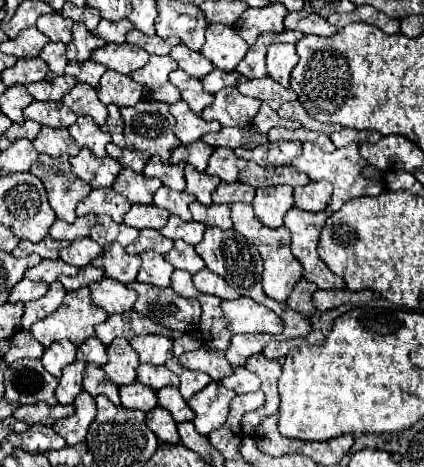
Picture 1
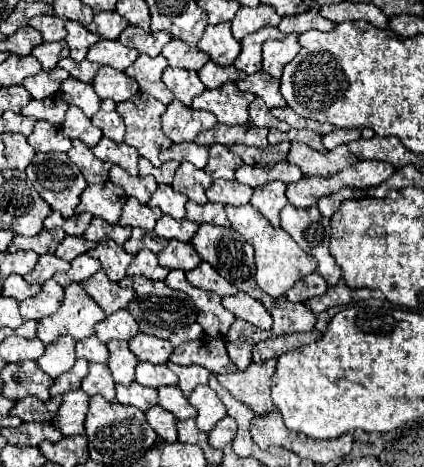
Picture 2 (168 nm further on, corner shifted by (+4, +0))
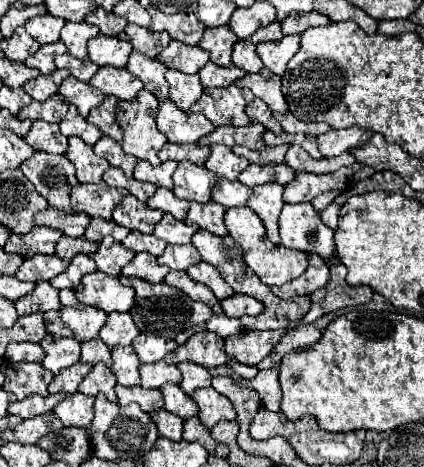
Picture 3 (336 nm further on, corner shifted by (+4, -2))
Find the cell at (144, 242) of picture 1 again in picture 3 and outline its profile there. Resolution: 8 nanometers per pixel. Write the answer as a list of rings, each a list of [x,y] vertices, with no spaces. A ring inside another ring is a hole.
[[[130,232],[122,244],[126,248],[130,248],[132,252],[148,252],[152,256],[160,256],[166,248],[166,242],[164,240],[158,240],[156,236],[152,234],[142,234],[142,232]]]

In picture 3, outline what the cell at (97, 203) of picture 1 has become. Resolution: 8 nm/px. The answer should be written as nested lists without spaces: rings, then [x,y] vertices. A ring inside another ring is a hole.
[[[104,182],[100,184],[78,184],[72,192],[72,210],[86,212],[90,218],[98,216],[112,220],[112,210],[128,192],[112,188]]]

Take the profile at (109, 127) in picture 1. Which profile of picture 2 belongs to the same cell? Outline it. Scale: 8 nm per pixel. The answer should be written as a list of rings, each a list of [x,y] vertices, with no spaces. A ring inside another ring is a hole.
[[[102,100],[100,110],[92,118],[92,124],[96,128],[100,128],[106,138],[110,138],[114,142],[124,140],[124,122],[122,122],[120,114],[116,112],[116,104],[112,100]]]

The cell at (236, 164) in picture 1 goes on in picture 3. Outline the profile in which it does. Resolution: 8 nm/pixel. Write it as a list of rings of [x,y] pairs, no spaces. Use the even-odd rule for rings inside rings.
[[[212,146],[212,154],[208,156],[204,164],[210,172],[214,172],[218,178],[236,180],[238,174],[248,166],[248,162],[242,156],[236,156],[228,146]]]

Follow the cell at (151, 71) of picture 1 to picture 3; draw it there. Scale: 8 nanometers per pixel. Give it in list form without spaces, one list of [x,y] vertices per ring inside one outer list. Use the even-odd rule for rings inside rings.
[[[134,50],[130,54],[126,70],[130,74],[134,74],[136,78],[140,78],[142,84],[144,84],[144,90],[152,92],[158,100],[168,98],[168,84],[166,84],[166,78],[164,78],[164,72],[168,68],[162,62],[158,62],[156,58],[150,60],[150,58],[146,58],[146,56],[142,56],[140,52]]]

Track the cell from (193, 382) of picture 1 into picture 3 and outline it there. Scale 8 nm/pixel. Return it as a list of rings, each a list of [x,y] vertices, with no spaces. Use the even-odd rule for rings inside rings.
[[[180,362],[176,364],[176,368],[182,372],[182,384],[180,388],[190,396],[196,388],[204,388],[204,386],[210,386],[210,372],[194,362]]]

